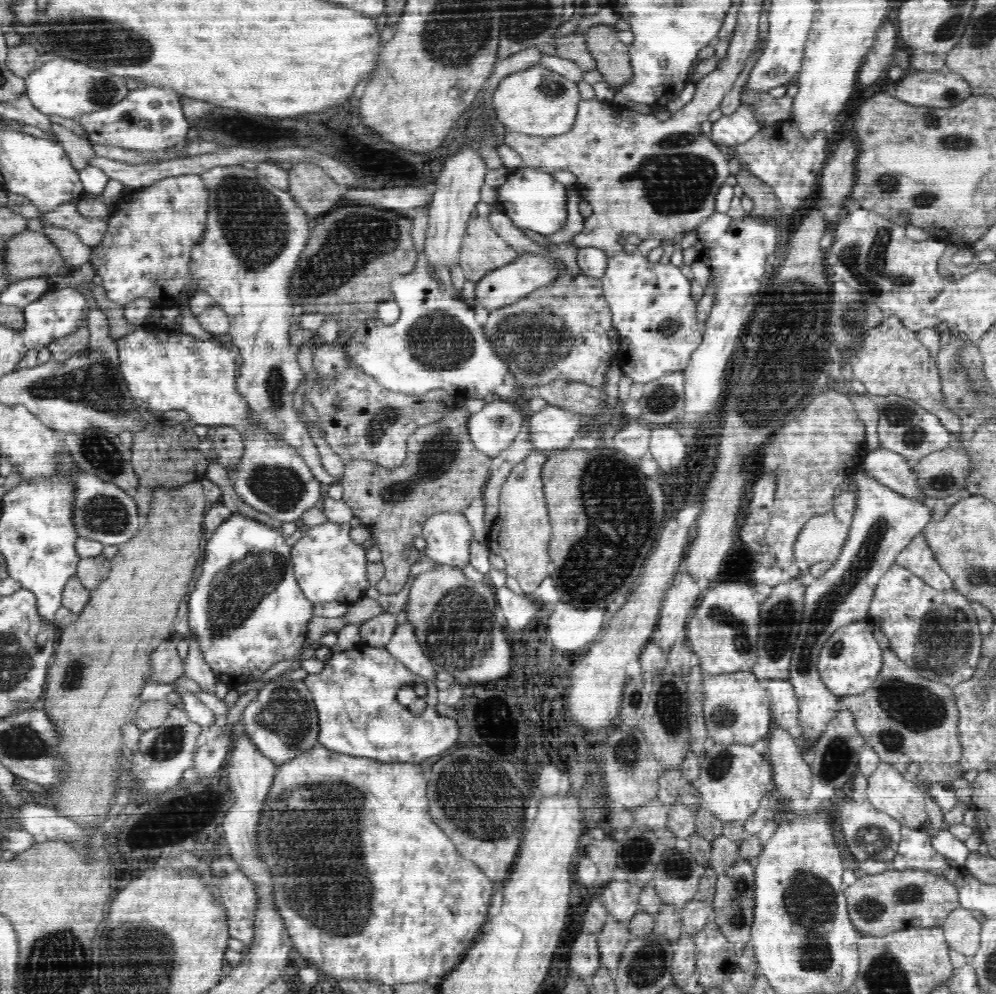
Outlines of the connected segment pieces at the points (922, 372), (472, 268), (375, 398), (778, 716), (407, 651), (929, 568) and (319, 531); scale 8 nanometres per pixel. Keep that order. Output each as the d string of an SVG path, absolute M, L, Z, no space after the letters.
M897 317L885 318L878 327L867 333L858 354L849 362L854 377L864 383L866 392L876 396L894 394L917 402L920 407L934 414L952 435L961 431L960 420L946 408L940 392L940 376L930 360L930 351L908 330Z
M487 217L471 218L461 240L458 262L466 281L478 284L496 267L514 262L520 253L500 237Z
M354 363L342 367L334 377L336 380L330 386L316 384L312 388L312 392L310 392L312 405L310 406L312 409L316 408L316 412L318 412L318 417L316 417L318 426L320 426L320 430L321 428L326 430L330 448L340 456L344 463L357 460L370 462L375 466L384 467L385 470L395 470L407 458L408 439L420 428L430 426L445 418L446 414L452 412L452 408L457 406L457 398L441 389L434 389L418 396L388 390Z
M789 679L768 680L764 683L769 691L771 717L777 726L789 731L799 725L799 706Z
M406 622L398 625L385 648L412 672L419 674L425 680L436 681L437 672L422 652L412 624Z
M923 532L912 539L906 548L896 558L896 565L910 569L932 588L955 588L953 580L938 565L932 551L927 546Z
M328 521L312 527L310 536L296 542L291 548L291 561L299 587L313 603L338 602L345 605L366 595L366 549L350 539L350 525Z

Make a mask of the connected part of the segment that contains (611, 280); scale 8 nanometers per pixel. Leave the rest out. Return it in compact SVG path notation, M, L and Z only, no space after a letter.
M613 253L608 257L608 269L601 277L601 285L604 299L609 305L613 327L618 331L620 345L615 353L615 359L626 376L630 376L633 382L646 384L672 374L683 372L688 366L690 356L701 344L702 334L705 332L705 322L698 321L697 303L692 300L691 282L681 272L679 266L672 263L661 264L651 261L641 254Z

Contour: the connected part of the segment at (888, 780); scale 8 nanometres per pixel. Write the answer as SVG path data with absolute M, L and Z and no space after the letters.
M881 762L868 777L868 800L902 826L924 828L929 822L925 792L916 782L904 780L893 765Z

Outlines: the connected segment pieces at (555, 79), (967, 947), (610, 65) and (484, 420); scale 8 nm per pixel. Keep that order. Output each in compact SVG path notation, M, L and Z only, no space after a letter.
M535 64L522 72L506 76L493 92L493 108L503 132L550 138L571 130L582 100L576 82L549 68Z
M956 908L941 925L951 950L957 950L969 959L980 946L980 922L972 911Z
M610 25L586 27L585 39L603 81L615 92L620 92L634 78L628 45L619 39L616 29Z
M487 402L480 412L471 416L467 431L475 448L496 456L510 446L524 423L525 412L519 406L506 402Z

